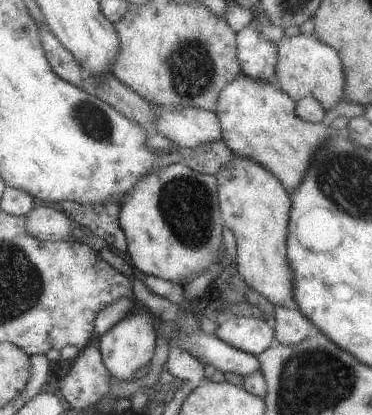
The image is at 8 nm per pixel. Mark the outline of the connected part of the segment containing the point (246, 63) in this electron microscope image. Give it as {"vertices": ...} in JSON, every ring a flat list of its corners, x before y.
{"vertices":[[253,23,235,34,236,63,243,76,271,81,276,64,276,45,259,37]]}

